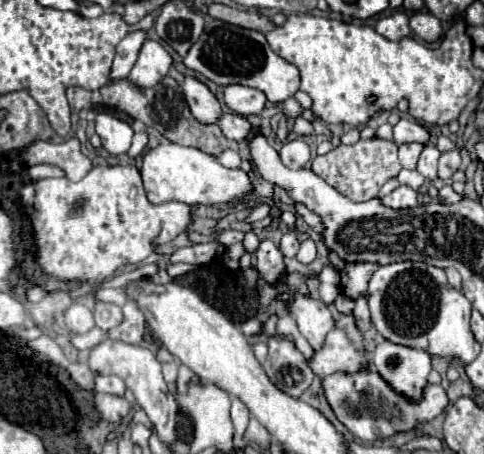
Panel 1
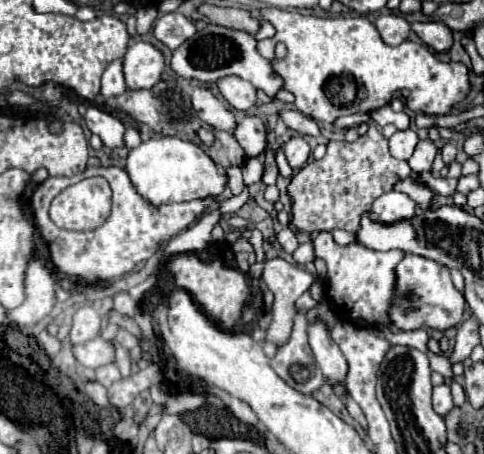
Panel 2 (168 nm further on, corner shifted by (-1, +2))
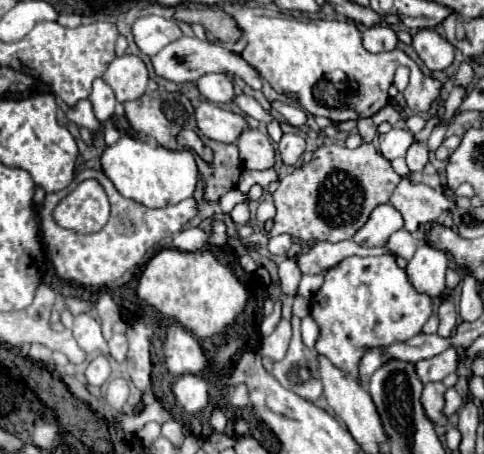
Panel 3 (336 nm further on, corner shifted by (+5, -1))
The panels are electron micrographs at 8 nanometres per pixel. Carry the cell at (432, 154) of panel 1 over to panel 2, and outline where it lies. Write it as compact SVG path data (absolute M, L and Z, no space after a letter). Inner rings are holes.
M420 140L414 154L410 156L408 164L412 168L412 172L424 172L424 170L430 170L432 168L432 162L434 162L434 156L436 156L436 146L432 140Z

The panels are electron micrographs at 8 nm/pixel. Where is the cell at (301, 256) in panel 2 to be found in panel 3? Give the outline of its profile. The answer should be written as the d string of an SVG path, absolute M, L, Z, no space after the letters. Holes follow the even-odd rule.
M304 245L298 255L286 257L284 261L278 263L278 275L280 275L280 283L282 283L284 293L296 295L296 289L298 289L298 283L300 283L300 277L302 277L302 271L298 267L298 257L308 253L308 251L310 251L310 245Z

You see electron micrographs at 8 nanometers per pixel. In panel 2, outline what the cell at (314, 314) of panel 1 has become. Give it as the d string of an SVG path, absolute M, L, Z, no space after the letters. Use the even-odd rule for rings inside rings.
M322 322L308 326L308 338L310 338L310 348L314 352L316 364L324 374L324 380L330 386L346 384L346 358L330 338L326 326Z

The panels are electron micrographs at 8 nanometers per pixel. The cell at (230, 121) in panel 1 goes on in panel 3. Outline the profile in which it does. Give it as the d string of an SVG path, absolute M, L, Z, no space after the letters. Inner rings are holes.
M244 129L236 139L240 159L246 169L270 169L274 165L274 147L260 129Z

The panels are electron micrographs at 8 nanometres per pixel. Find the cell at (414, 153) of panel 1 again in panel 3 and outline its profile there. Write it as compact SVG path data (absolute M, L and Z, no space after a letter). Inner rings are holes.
M392 129L386 135L380 135L380 153L394 161L396 157L404 157L408 147L414 143L414 135L406 129Z

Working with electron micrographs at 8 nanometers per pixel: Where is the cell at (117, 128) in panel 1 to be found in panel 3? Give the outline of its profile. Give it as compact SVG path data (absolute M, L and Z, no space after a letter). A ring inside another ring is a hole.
M82 99L80 103L76 103L74 107L70 107L68 111L68 119L72 123L76 123L78 127L86 127L88 131L92 131L94 135L98 135L102 131L102 123L96 119L92 105L88 99Z

